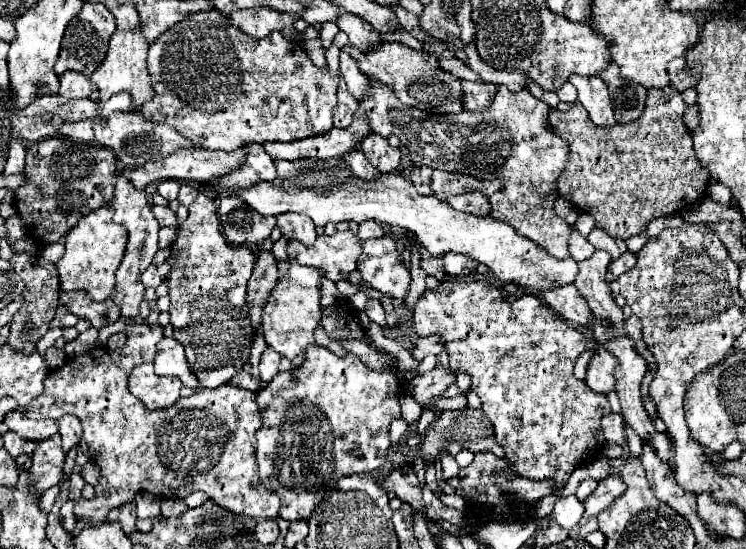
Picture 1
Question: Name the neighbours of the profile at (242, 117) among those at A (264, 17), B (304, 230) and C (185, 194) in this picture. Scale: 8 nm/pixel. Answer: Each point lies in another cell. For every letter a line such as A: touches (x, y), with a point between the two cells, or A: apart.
A: touches (247, 33)
B: apart
C: apart

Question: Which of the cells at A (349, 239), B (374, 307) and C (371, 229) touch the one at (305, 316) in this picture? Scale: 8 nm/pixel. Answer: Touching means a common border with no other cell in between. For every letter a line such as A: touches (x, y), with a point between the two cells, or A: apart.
A: touches (307, 266)
B: apart
C: apart

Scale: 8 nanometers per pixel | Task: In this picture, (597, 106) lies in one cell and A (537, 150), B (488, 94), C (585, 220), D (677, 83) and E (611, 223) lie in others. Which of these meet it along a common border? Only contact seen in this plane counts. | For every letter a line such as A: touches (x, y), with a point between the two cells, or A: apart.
A: apart
B: apart
C: apart
D: apart
E: touches (591, 119)

